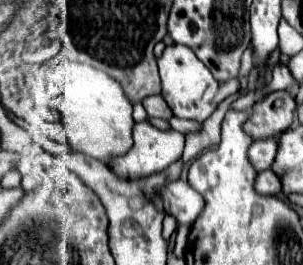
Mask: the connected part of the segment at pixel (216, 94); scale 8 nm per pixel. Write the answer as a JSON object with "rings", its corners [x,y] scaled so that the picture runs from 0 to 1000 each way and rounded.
{"rings":[[[558,170],[545,177],[531,223],[525,223],[525,283],[538,306],[538,374],[564,404],[578,442],[597,449],[637,449],[650,464],[670,464],[710,404],[756,358],[782,351],[789,306],[716,306],[696,268],[644,215],[644,200],[611,170]]]}

